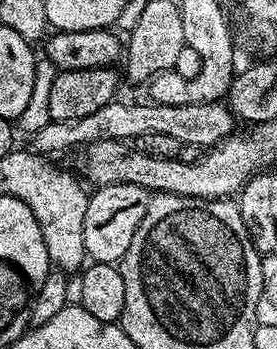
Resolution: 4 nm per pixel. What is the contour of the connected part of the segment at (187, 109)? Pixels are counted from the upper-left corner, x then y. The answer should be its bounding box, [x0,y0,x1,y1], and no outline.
[33,100,235,156]

